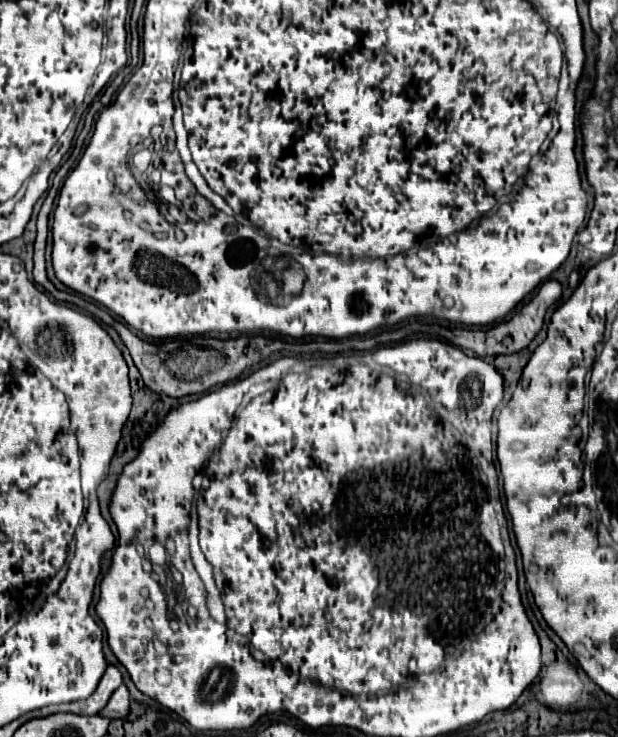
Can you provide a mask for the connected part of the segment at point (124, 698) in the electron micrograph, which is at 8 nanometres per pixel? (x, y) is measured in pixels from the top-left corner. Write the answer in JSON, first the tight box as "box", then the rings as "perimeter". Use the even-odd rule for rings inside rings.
{"box":[102,684,130,718],"perimeter":[[[122,684],[110,698],[110,702],[102,708],[102,716],[104,718],[124,718],[128,714],[130,708],[130,700],[128,700],[128,688]]]}

